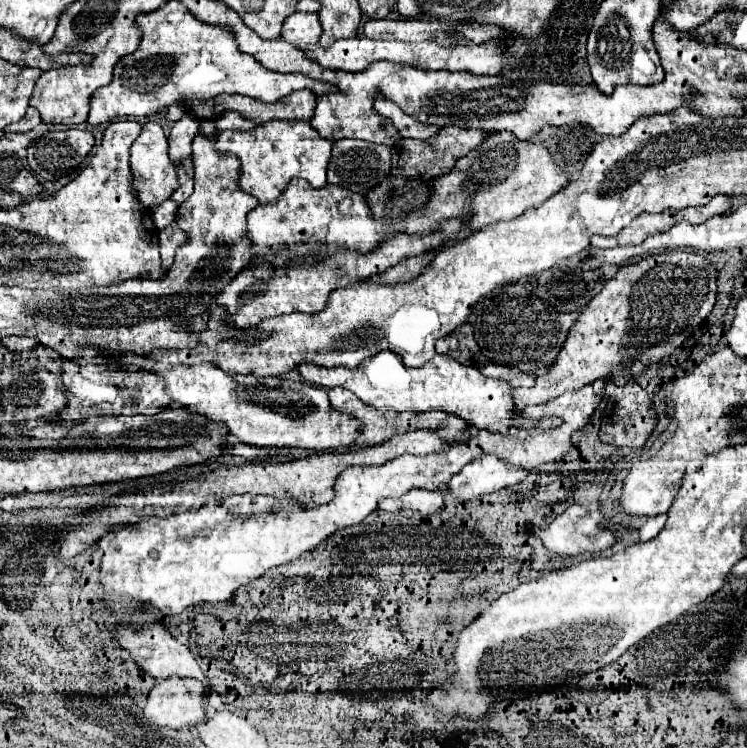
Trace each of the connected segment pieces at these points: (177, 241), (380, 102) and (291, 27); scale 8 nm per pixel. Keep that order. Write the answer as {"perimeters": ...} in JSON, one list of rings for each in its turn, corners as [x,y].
{"perimeters":[[[[175,222],[159,232],[159,248],[161,248],[161,260],[163,260],[163,268],[165,270],[171,268],[175,252],[183,244],[187,244],[187,234]]],[[[377,96],[373,106],[375,106],[375,112],[383,114],[385,118],[389,118],[393,122],[393,126],[399,130],[399,134],[403,138],[429,140],[431,136],[435,136],[435,132],[439,132],[437,126],[429,126],[429,124],[423,124],[423,122],[415,120],[413,116],[407,116],[395,102],[387,100],[385,96]]],[[[293,12],[285,22],[281,30],[283,40],[289,44],[295,44],[295,48],[307,48],[309,44],[319,42],[321,36],[321,24],[317,12]]]]}

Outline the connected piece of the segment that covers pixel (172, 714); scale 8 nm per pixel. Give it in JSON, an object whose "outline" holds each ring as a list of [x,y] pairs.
{"outline":[[[167,678],[153,686],[143,708],[151,724],[183,730],[205,720],[203,714],[203,684],[197,680]]]}

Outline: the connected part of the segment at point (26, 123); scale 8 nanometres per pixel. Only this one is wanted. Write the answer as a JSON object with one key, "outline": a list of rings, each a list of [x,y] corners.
{"outline":[[[29,106],[29,108],[27,108],[27,114],[23,116],[23,120],[19,120],[19,122],[15,122],[15,124],[7,126],[7,128],[5,128],[5,132],[29,132],[29,130],[33,130],[39,122],[41,122],[39,110]]]}

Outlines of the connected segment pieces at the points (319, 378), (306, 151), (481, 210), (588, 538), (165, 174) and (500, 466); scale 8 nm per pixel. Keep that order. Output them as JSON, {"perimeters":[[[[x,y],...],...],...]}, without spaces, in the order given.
{"perimeters":[[[[377,352],[363,360],[357,368],[349,370],[343,366],[323,368],[315,364],[299,364],[297,372],[303,380],[323,388],[347,388],[359,400],[373,406],[375,410],[395,410],[395,412],[429,412],[441,410],[453,416],[463,418],[469,426],[507,432],[511,426],[519,424],[519,416],[515,412],[515,404],[511,398],[511,386],[503,380],[487,378],[477,368],[459,364],[451,360],[451,356],[435,354],[433,360],[419,368],[407,368],[395,352]]],[[[271,120],[267,124],[251,128],[249,132],[219,132],[215,138],[215,150],[239,158],[239,188],[243,188],[243,192],[247,194],[253,194],[259,202],[275,200],[293,178],[305,178],[313,188],[323,188],[327,184],[325,172],[331,158],[331,142],[321,138],[319,132],[313,132],[307,122]]],[[[499,132],[489,136],[477,150],[457,160],[449,174],[435,178],[435,196],[427,204],[427,210],[421,216],[407,216],[399,228],[411,234],[427,234],[439,228],[439,220],[443,218],[457,218],[473,212],[469,228],[477,230],[497,220],[511,220],[519,216],[527,208],[545,202],[549,196],[567,186],[567,182],[569,176],[557,168],[543,144],[523,142],[511,132]]],[[[569,506],[543,532],[543,546],[559,556],[579,556],[583,552],[601,552],[613,544],[613,532],[599,528],[583,506]]],[[[145,122],[143,132],[131,146],[131,174],[133,174],[133,188],[139,196],[139,200],[145,206],[157,206],[163,200],[171,196],[171,192],[177,188],[177,174],[167,154],[167,138],[163,134],[163,128],[155,122]]],[[[485,454],[469,462],[457,476],[453,476],[449,490],[457,500],[467,502],[519,484],[527,474],[529,472],[523,468],[507,468],[507,464],[497,456]]]]}

